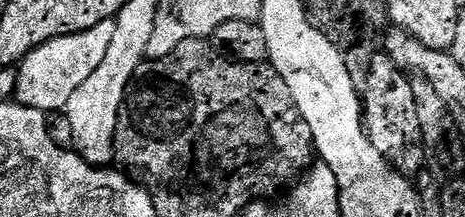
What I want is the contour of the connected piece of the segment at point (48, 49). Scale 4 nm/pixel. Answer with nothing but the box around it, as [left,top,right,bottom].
[16,19,116,113]

